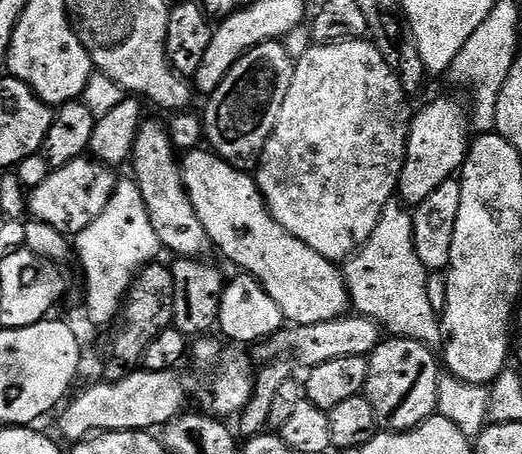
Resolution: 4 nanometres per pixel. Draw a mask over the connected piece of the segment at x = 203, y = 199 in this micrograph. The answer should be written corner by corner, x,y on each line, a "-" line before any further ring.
206,148
189,151
181,159
180,169
186,185
186,195
190,197
192,208
196,208
196,216
200,216
200,224
204,224
213,249
218,249
228,261
235,262
238,268
251,274
264,288
264,292
268,292
268,296
276,300
276,308
280,308
287,323
296,326
320,324
324,320
341,318
349,311
346,309
351,309
350,292
346,289
343,271
335,263
320,256
320,252
312,252
308,244
296,240
296,236
288,233
270,215
270,209
266,207
266,199
262,197
257,181
247,171
228,165

